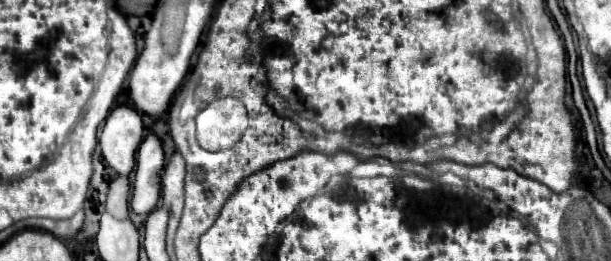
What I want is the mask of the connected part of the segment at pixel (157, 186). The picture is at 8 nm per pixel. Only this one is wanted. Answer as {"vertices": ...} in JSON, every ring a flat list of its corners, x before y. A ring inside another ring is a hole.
{"vertices":[[149,133,137,151,135,183,131,195,131,209,135,213,147,215,157,205,161,193,163,165,165,165,165,153,161,137]]}

